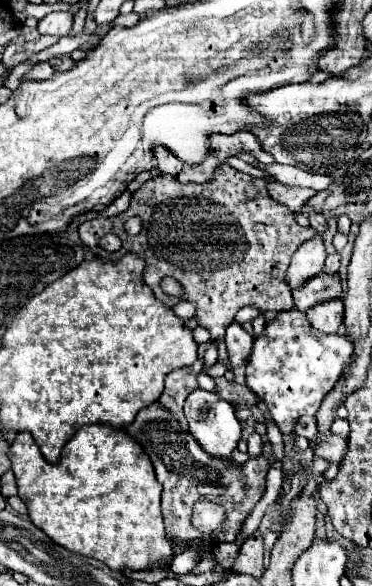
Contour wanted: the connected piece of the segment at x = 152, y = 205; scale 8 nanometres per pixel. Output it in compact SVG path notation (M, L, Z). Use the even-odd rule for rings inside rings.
M227 163L217 169L217 177L211 183L203 185L183 185L171 175L149 179L137 193L133 193L125 213L97 217L79 227L81 241L97 257L105 255L105 251L97 247L97 239L111 231L123 241L121 255L139 253L145 257L145 283L153 289L159 301L169 307L179 303L177 297L171 297L161 289L165 277L173 277L181 283L181 297L197 303L199 325L209 329L213 339L223 339L227 325L245 305L255 305L263 313L289 311L293 307L285 271L299 245L315 235L315 229L301 227L295 213L269 195L265 179L251 179L247 173L241 173ZM251 181L259 189L255 201L249 201L241 193L241 183ZM135 215L141 217L143 229L139 235L127 235L123 223Z

